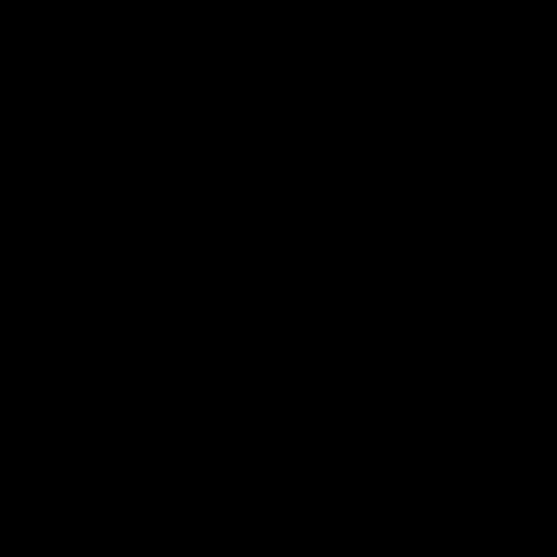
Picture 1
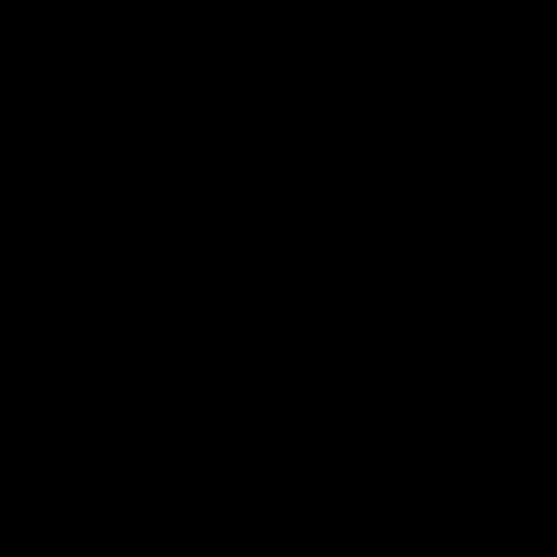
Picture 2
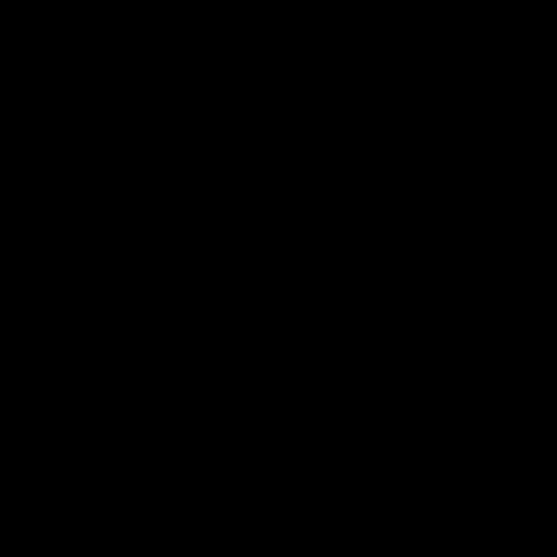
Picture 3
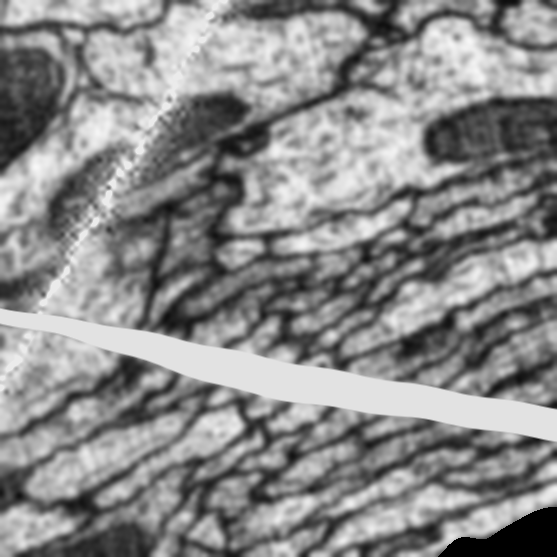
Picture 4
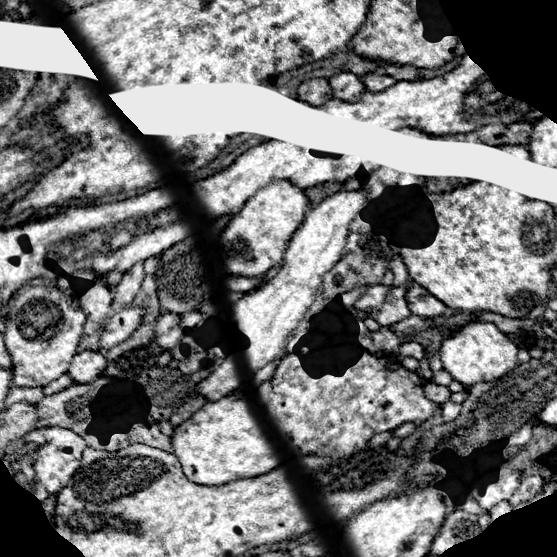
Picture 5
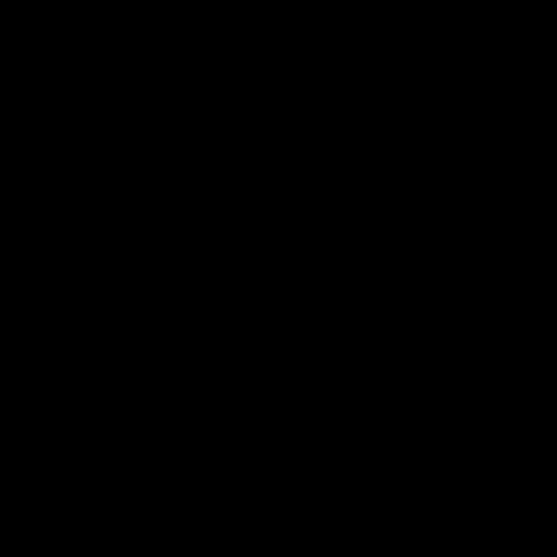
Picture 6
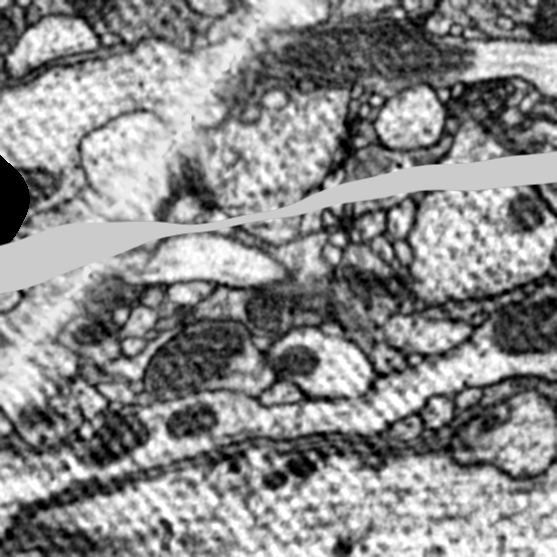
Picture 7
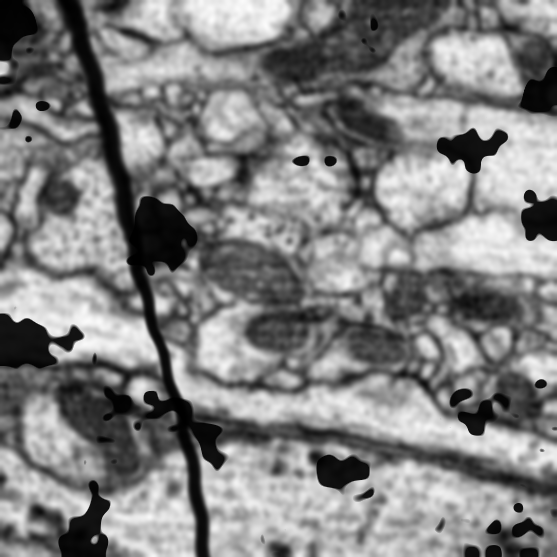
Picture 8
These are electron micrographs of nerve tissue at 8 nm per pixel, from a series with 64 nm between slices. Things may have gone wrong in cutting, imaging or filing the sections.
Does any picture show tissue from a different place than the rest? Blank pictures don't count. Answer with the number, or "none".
4

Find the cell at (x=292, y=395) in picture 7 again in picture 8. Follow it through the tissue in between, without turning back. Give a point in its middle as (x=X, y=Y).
(x=282, y=379)

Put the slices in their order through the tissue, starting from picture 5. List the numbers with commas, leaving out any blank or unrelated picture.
5, 7, 8

